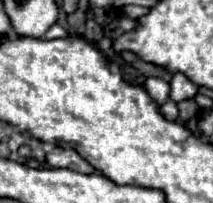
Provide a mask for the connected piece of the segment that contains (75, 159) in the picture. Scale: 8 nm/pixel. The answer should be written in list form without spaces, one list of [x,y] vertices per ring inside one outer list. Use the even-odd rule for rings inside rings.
[[[54,148],[54,150],[46,156],[46,162],[48,162],[52,168],[68,168],[68,170],[74,170],[74,172],[80,172],[80,174],[92,174],[92,172],[94,172],[92,164],[88,164],[76,150]]]

